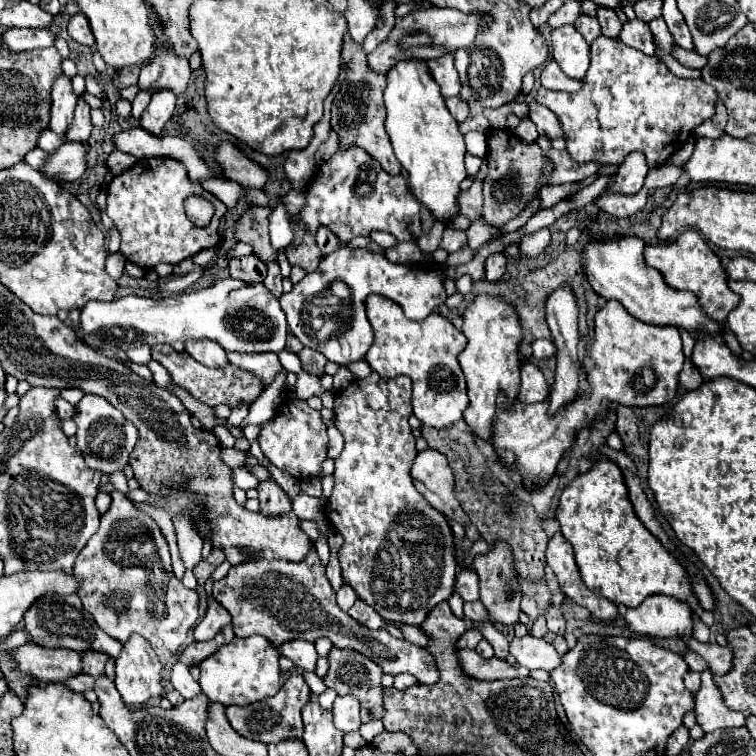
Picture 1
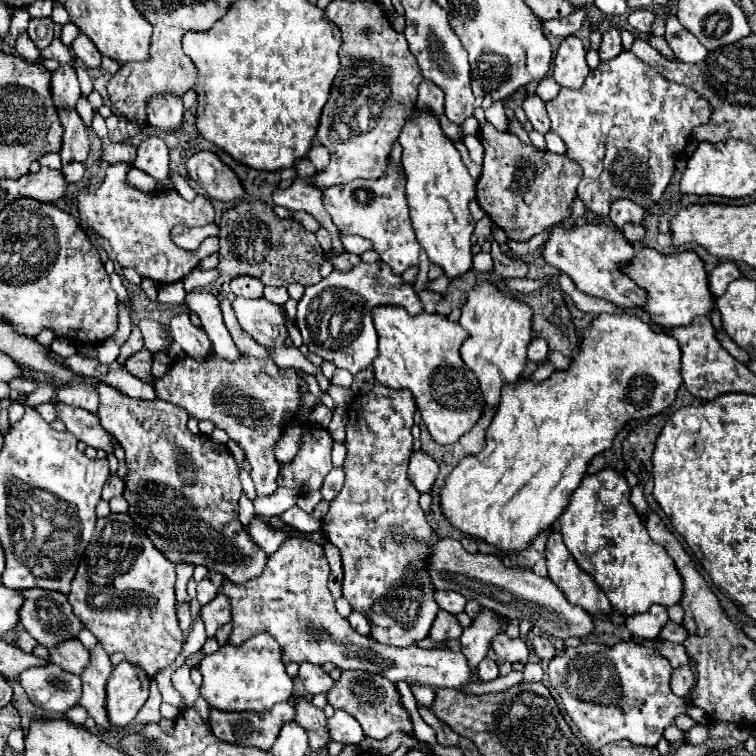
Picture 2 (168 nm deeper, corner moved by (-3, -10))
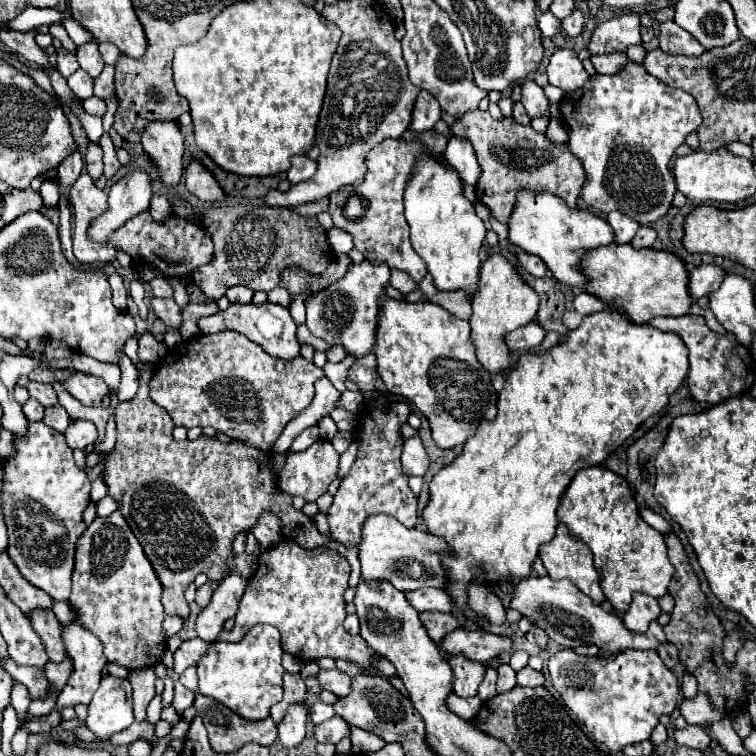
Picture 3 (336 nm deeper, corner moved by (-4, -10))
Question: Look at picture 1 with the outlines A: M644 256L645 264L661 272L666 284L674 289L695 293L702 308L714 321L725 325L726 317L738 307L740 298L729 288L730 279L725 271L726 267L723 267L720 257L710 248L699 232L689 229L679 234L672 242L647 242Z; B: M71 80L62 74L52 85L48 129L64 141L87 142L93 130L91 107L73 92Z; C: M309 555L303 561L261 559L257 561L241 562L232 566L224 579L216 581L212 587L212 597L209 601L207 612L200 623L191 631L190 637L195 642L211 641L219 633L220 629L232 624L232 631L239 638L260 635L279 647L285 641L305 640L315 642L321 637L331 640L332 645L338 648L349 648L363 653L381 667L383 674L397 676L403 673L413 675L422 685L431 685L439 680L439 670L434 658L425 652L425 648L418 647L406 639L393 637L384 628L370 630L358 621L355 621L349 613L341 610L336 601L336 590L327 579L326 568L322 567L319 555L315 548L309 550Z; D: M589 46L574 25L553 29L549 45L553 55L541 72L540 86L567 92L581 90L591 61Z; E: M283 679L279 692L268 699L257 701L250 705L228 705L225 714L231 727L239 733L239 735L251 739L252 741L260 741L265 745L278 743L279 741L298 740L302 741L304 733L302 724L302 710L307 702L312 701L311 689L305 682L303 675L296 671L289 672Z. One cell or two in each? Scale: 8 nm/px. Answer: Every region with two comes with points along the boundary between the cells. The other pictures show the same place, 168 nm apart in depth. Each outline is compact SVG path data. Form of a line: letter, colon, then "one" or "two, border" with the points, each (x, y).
A: one
B: two, border (78, 96), (73, 119), (64, 139)
C: two, border (211, 598), (214, 598), (227, 611), (232, 623)
D: two, border (551, 59), (557, 63), (566, 75), (582, 79)
E: one

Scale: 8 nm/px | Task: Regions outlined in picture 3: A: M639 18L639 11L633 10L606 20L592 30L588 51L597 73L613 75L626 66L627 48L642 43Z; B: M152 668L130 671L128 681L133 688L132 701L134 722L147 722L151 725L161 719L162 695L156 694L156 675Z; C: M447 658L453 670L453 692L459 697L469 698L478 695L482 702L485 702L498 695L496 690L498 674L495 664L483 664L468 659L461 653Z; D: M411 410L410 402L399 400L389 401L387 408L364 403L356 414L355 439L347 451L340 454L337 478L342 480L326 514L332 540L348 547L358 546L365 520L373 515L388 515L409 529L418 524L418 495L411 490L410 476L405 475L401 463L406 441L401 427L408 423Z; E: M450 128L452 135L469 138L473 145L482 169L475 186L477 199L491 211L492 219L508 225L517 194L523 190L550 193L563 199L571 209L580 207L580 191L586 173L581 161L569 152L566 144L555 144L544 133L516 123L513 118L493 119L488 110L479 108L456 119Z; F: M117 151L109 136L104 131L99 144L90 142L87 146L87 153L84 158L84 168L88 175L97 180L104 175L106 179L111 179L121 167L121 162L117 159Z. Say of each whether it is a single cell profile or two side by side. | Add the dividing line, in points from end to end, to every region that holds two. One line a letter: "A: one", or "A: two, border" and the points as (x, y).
A: two, border (625, 52), (595, 53), (591, 56)
B: two, border (156, 694), (146, 705), (145, 721)
C: two, border (486, 664), (482, 679), (478, 684), (478, 694)
D: two, border (355, 438), (357, 442), (355, 458), (342, 480)
E: one
F: two, border (99, 144), (102, 151), (103, 174)

